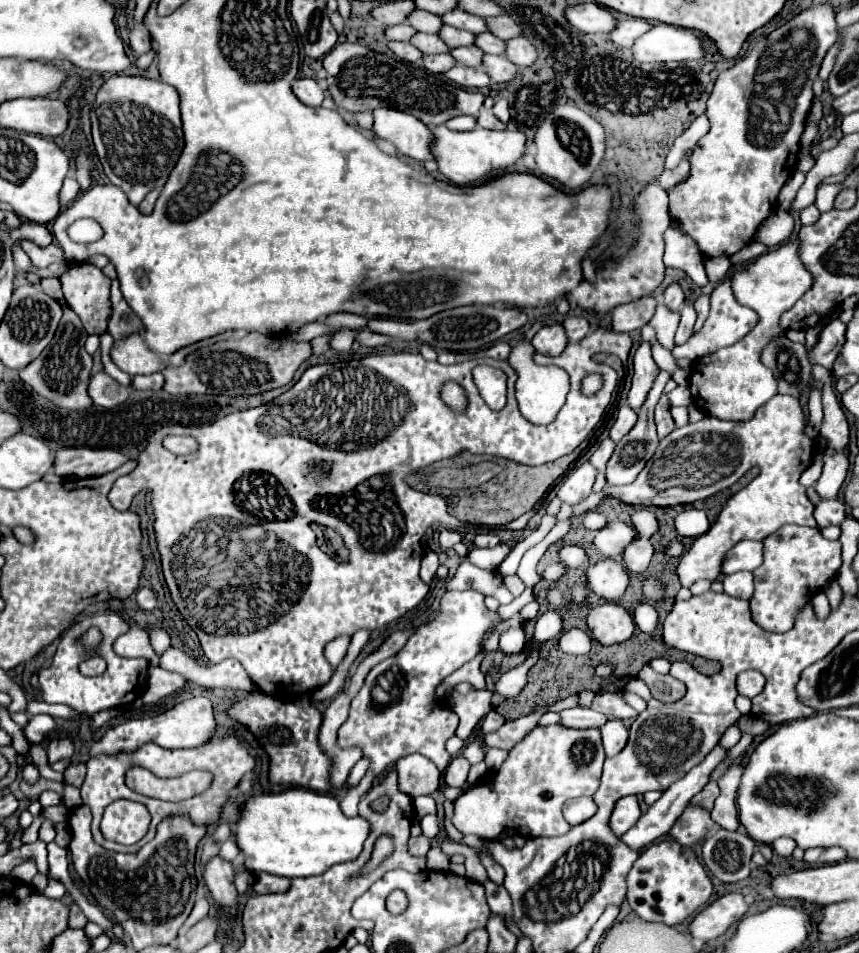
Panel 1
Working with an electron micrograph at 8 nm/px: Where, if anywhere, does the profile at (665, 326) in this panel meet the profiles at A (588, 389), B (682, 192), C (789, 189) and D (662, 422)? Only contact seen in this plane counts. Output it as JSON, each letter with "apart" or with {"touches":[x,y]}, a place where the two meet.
{"A":"apart","B":"apart","C":"apart","D":"apart"}

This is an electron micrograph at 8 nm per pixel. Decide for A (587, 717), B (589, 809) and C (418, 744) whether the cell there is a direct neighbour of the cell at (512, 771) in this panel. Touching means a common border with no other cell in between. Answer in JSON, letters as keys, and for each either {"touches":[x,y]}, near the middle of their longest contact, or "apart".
{"A":{"touches":[577,728]},"B":{"touches":[566,802]},"C":"apart"}

